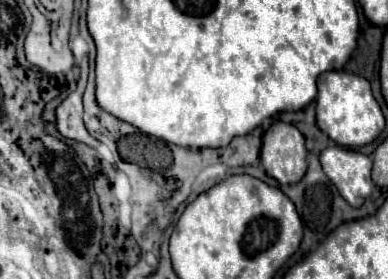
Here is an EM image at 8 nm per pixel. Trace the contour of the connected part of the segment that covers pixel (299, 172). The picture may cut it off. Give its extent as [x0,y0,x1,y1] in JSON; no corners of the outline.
[262,122,308,184]

